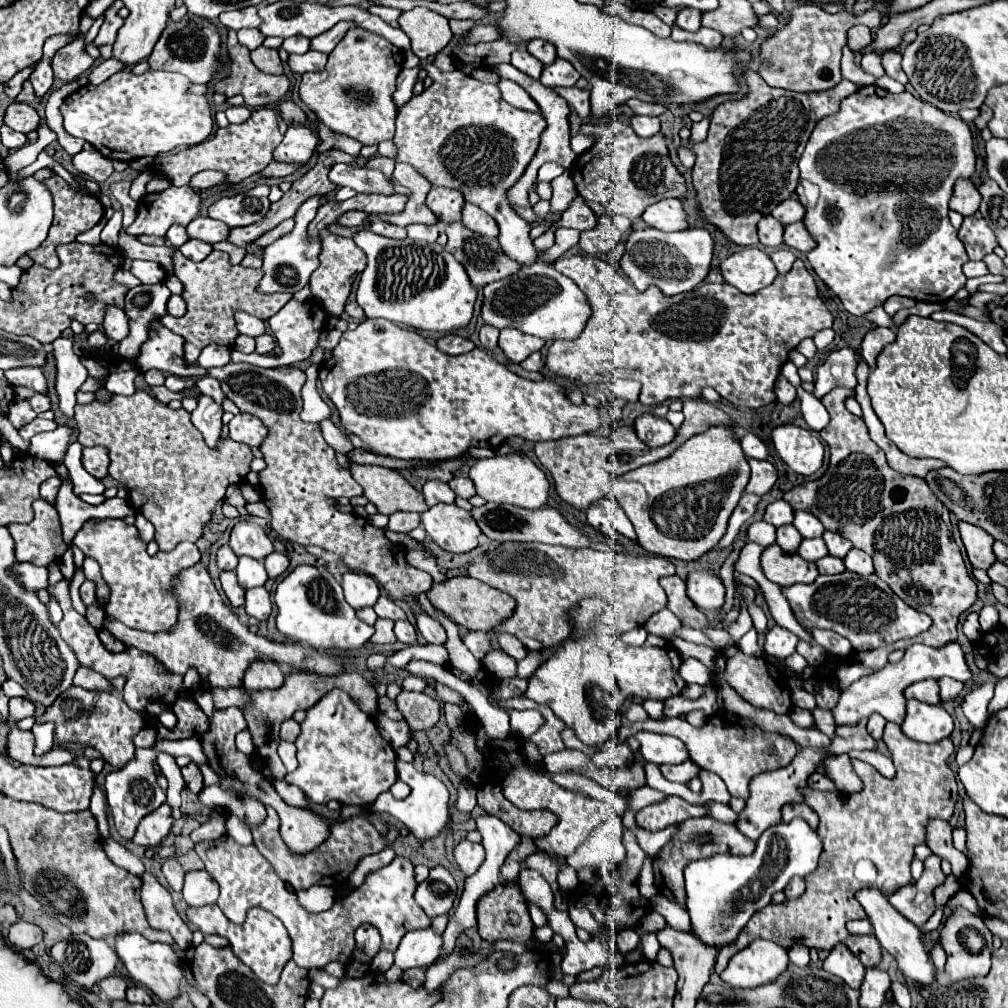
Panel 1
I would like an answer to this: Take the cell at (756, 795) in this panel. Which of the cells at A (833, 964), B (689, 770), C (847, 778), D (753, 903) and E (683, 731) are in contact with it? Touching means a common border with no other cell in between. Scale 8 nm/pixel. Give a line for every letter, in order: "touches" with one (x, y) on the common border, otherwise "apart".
A: apart
B: apart
C: touches (822, 760)
D: touches (767, 828)
E: touches (769, 770)

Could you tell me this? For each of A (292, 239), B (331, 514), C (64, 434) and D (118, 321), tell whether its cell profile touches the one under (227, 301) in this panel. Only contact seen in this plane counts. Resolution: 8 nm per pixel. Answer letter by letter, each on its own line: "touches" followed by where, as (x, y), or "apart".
A: touches (269, 293)
B: touches (182, 342)
C: apart
D: apart

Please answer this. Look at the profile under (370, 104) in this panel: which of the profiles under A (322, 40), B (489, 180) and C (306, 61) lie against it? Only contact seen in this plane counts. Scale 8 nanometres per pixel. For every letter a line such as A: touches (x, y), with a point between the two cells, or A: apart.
A: touches (340, 40)
B: touches (394, 123)
C: touches (320, 70)

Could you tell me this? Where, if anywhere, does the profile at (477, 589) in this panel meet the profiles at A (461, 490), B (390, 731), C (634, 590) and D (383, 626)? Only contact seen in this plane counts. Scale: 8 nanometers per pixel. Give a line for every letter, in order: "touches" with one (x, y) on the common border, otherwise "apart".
A: apart
B: apart
C: touches (499, 590)
D: apart

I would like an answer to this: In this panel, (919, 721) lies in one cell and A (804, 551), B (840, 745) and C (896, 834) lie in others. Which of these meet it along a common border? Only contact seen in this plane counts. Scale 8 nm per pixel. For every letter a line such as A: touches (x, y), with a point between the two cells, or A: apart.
A: apart
B: apart
C: touches (919, 741)

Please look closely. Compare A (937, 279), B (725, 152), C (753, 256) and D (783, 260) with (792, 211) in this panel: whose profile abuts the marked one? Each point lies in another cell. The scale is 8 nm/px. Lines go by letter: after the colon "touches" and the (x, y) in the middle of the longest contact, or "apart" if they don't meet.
A: touches (802, 205)
B: touches (780, 202)
C: apart
D: apart

